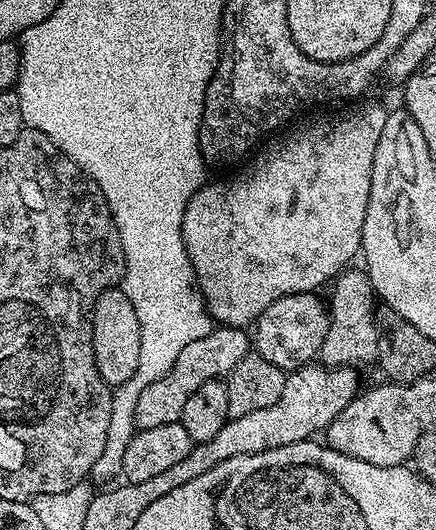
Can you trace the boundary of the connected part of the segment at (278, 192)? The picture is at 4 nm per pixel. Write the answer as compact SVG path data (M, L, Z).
M360 105L357 109L346 110L345 113L336 112L340 111L329 112L332 113L329 117L316 117L313 121L302 122L301 125L293 124L291 126L293 129L281 141L269 140L251 158L253 161L249 169L244 169L241 173L226 178L225 181L209 180L201 185L200 190L190 199L190 203L186 207L186 215L182 219L182 239L186 247L186 255L190 255L190 263L194 267L196 283L200 287L200 293L204 296L204 302L213 322L224 327L251 326L260 318L262 311L266 311L266 307L270 307L270 303L274 303L286 295L319 290L319 285L326 284L325 286L327 286L355 262L352 261L355 257L357 260L358 254L361 252L362 223L366 219L366 207L370 199L374 151L378 151L378 139L382 135L382 127L386 127L389 110L383 109L380 105Z

